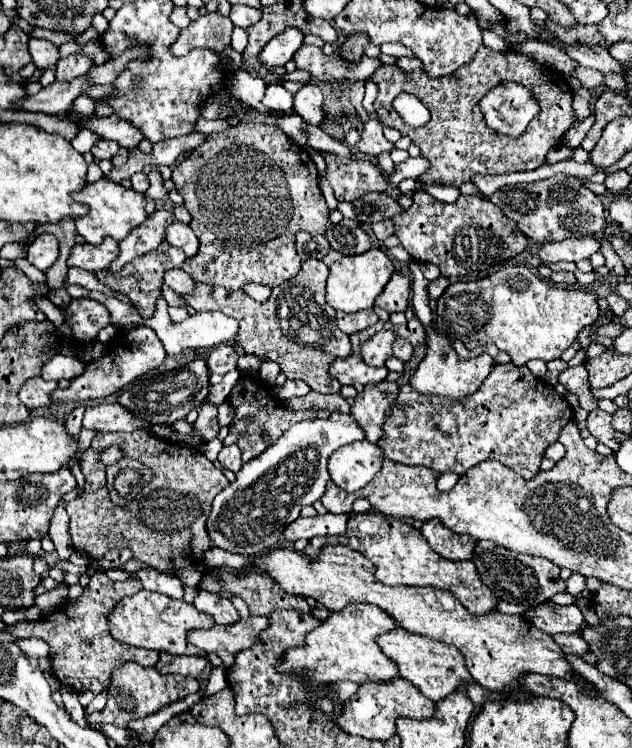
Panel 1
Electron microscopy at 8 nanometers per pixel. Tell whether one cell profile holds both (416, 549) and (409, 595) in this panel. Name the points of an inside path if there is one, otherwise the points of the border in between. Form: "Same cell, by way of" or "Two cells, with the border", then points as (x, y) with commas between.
Two cells, with the border (374, 565), (375, 577), (382, 584), (387, 584), (391, 587), (431, 586), (432, 588), (439, 588), (450, 593)

